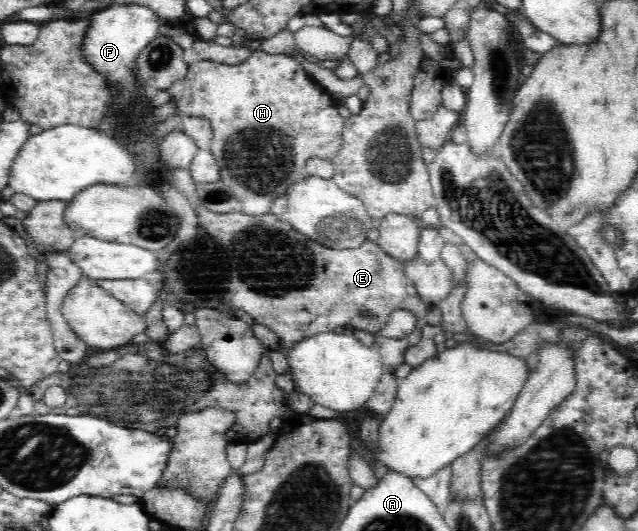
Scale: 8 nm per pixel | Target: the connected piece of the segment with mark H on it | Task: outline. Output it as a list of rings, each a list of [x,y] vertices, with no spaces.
[[[253,50],[250,57],[246,61],[225,64],[212,60],[200,60],[187,69],[187,74],[182,79],[184,88],[182,98],[177,103],[177,113],[187,117],[203,117],[211,122],[213,129],[213,139],[210,145],[211,153],[216,159],[217,165],[221,169],[221,181],[229,188],[229,191],[236,197],[241,204],[242,213],[253,215],[264,215],[271,211],[274,201],[280,195],[286,194],[286,191],[292,187],[294,178],[302,175],[306,161],[311,158],[318,157],[323,159],[332,159],[337,156],[338,151],[343,145],[343,129],[347,118],[340,115],[332,97],[328,95],[328,91],[322,91],[318,85],[312,83],[312,79],[308,79],[308,75],[304,73],[304,68],[296,63],[295,59],[290,59],[290,55],[270,55],[270,53]]]

